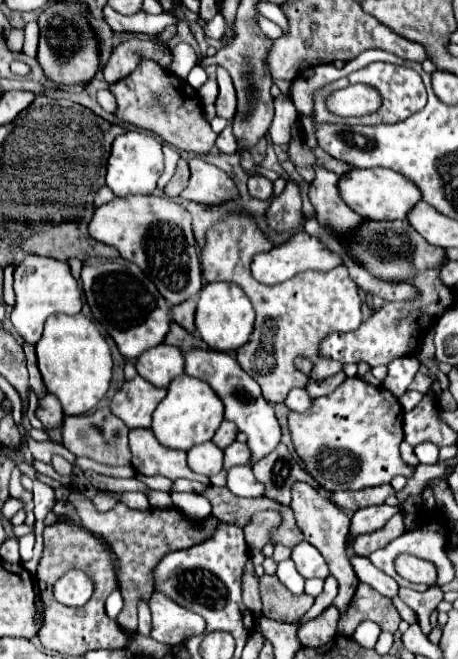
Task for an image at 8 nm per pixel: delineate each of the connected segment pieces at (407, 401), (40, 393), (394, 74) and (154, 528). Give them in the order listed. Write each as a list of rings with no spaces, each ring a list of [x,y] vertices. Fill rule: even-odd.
[[[408,389],[402,397],[400,397],[400,405],[402,405],[402,409],[404,411],[410,411],[410,409],[414,409],[420,401],[422,401],[422,393],[420,391],[412,391],[412,389]]]
[[[24,343],[24,353],[26,353],[26,359],[28,359],[28,371],[30,371],[30,385],[32,385],[32,391],[36,393],[38,399],[44,397],[46,393],[46,387],[42,383],[42,377],[40,377],[40,371],[38,371],[38,365],[36,365],[36,355],[34,355],[34,347]]]
[[[370,63],[368,67],[356,71],[356,73],[350,73],[348,77],[344,79],[338,79],[330,85],[326,85],[324,89],[320,89],[316,93],[316,121],[328,121],[328,123],[348,123],[348,125],[374,125],[378,123],[398,123],[398,121],[404,121],[406,117],[410,117],[412,113],[420,111],[426,103],[426,89],[424,89],[424,83],[420,79],[420,75],[408,67],[402,67],[402,65],[392,65],[392,63]],[[350,83],[368,83],[368,85],[374,85],[380,95],[382,95],[382,107],[376,111],[376,119],[374,115],[368,115],[368,117],[338,117],[334,113],[330,113],[330,109],[326,107],[326,97],[332,95],[336,89],[342,89],[342,87],[348,87]]]
[[[80,491],[70,493],[68,501],[76,507],[76,513],[80,515],[86,529],[106,537],[108,543],[112,545],[116,557],[118,557],[118,581],[120,581],[120,593],[124,597],[124,609],[120,611],[120,615],[116,619],[118,619],[120,627],[128,627],[128,631],[136,631],[138,601],[150,601],[150,597],[152,597],[152,591],[154,591],[152,569],[156,567],[160,557],[170,553],[170,551],[188,549],[196,543],[202,543],[218,527],[218,519],[214,515],[208,515],[202,521],[194,521],[192,517],[188,517],[184,511],[180,511],[176,507],[134,511],[128,505],[118,503],[112,511],[98,513],[92,507],[90,499]]]

